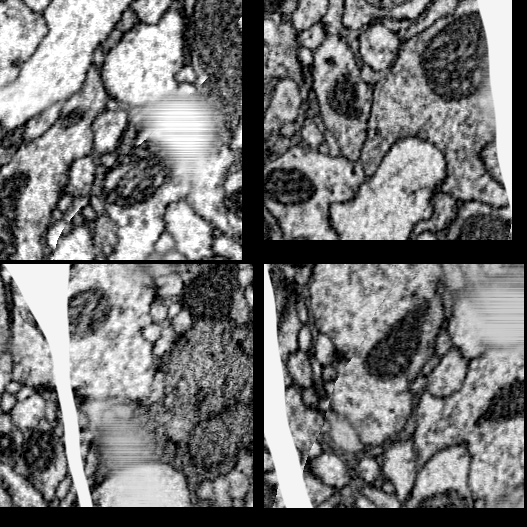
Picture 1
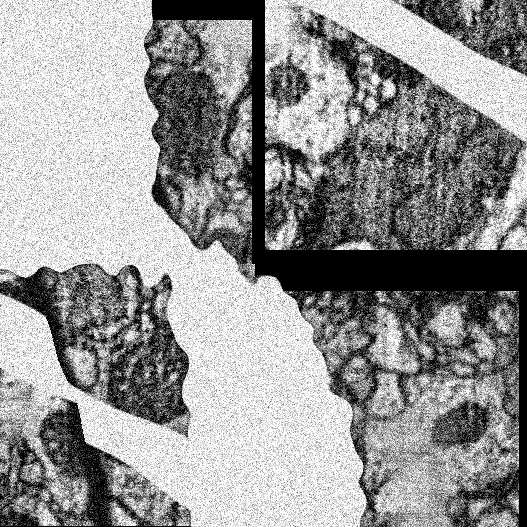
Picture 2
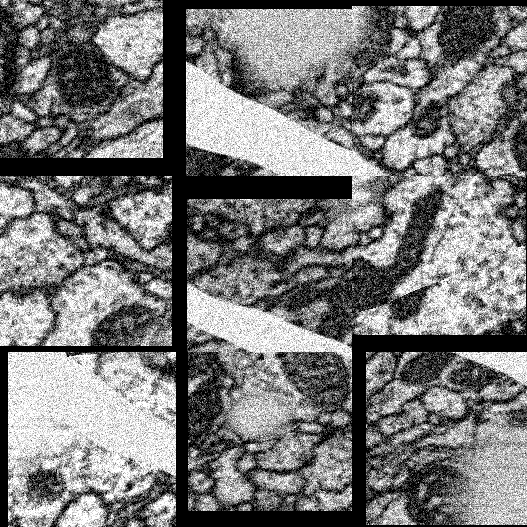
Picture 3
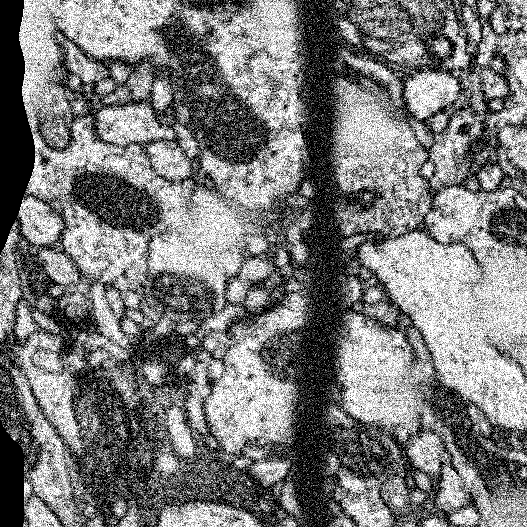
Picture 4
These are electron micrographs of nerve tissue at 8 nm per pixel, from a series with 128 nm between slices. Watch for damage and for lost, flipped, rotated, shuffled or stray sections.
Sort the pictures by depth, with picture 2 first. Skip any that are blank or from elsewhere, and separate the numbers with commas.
2, 1, 4, 3

